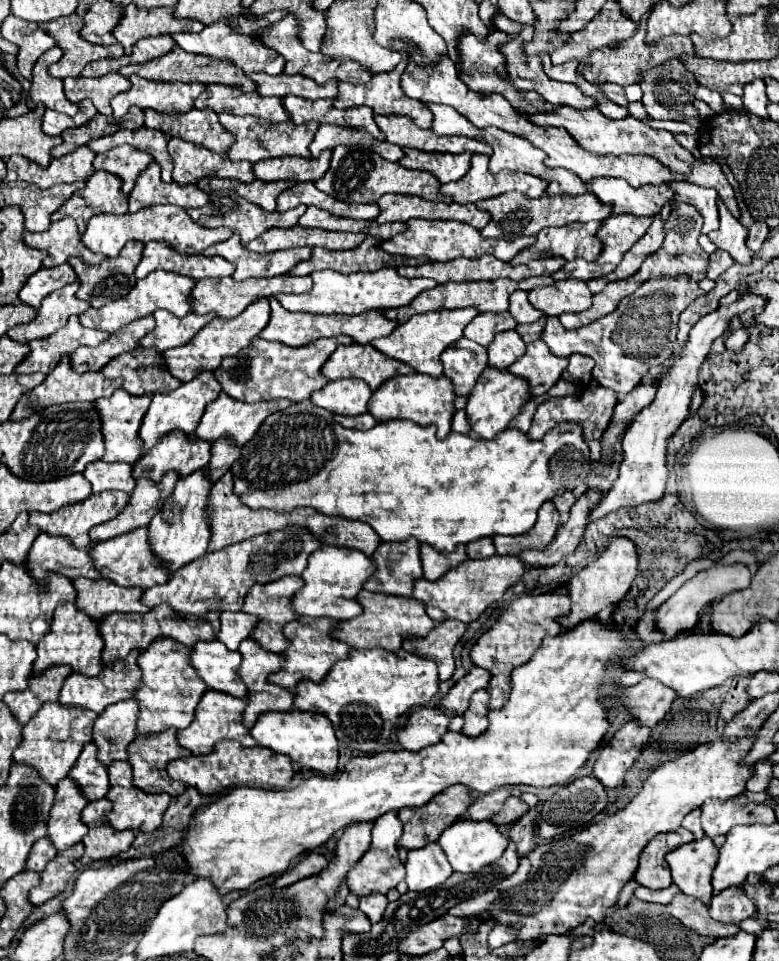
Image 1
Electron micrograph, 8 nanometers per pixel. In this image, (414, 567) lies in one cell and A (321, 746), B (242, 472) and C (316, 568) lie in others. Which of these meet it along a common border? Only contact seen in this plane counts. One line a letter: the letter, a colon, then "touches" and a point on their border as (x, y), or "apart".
A: apart
B: touches (403, 540)
C: touches (372, 572)

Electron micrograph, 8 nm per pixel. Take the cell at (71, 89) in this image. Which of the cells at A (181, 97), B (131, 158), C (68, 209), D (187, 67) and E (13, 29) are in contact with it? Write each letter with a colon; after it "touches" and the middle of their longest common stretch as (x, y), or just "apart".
A: touches (119, 94)
B: apart
C: apart
D: touches (123, 74)
E: apart

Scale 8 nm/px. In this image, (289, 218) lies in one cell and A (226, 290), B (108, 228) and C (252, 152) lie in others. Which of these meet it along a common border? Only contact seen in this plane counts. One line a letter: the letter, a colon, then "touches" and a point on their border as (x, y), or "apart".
A: apart
B: touches (218, 227)
C: apart

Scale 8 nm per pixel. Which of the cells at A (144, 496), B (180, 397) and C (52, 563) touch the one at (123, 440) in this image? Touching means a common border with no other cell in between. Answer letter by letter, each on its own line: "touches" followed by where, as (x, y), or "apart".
A: apart
B: touches (141, 424)
C: apart

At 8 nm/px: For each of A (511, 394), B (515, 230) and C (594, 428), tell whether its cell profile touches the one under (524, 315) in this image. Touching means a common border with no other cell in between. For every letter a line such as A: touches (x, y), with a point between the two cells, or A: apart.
A: apart
B: apart
C: apart

